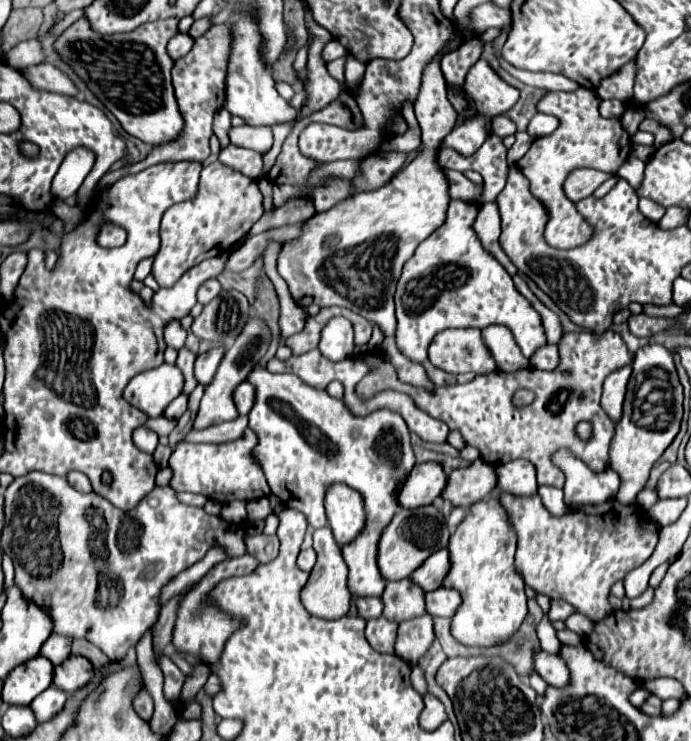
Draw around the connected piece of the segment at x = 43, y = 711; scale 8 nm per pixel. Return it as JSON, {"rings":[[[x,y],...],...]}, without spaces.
{"rings":[[[51,685],[39,697],[35,697],[35,701],[29,707],[35,713],[37,723],[47,723],[63,709],[65,703],[67,703],[67,693],[61,693],[55,685]]]}

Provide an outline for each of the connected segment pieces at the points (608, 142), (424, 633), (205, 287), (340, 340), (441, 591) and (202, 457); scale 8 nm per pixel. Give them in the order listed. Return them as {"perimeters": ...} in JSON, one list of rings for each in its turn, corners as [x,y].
{"perimeters":[[[[579,87],[577,91],[563,93],[551,91],[539,103],[537,111],[555,115],[561,125],[555,133],[535,139],[529,151],[519,159],[519,169],[531,183],[531,193],[547,207],[549,221],[545,225],[545,241],[557,249],[571,249],[581,245],[591,237],[591,227],[577,213],[575,203],[571,203],[563,191],[563,181],[577,167],[593,167],[605,173],[617,173],[617,169],[627,161],[631,153],[631,139],[621,125],[621,117],[603,119],[599,115],[599,97],[595,91]]],[[[423,615],[417,619],[409,619],[399,623],[395,642],[395,654],[409,665],[417,665],[419,657],[431,647],[433,635],[433,621],[431,617]]],[[[207,279],[207,281],[199,287],[199,291],[197,291],[197,301],[199,301],[201,305],[207,305],[213,297],[219,295],[219,291],[221,291],[219,281],[217,281],[217,279]]],[[[331,319],[323,331],[319,349],[325,357],[333,357],[333,361],[343,361],[355,351],[353,343],[353,327],[347,319]]],[[[439,587],[435,591],[425,593],[425,601],[427,601],[427,613],[431,617],[451,617],[459,607],[461,597],[453,589]]],[[[245,429],[245,433],[229,443],[181,443],[173,451],[169,459],[169,467],[173,469],[171,477],[171,489],[175,491],[189,491],[205,495],[207,499],[227,503],[233,499],[251,501],[261,499],[271,493],[267,479],[263,477],[263,469],[259,469],[255,461],[255,445],[257,437],[251,429]]]]}

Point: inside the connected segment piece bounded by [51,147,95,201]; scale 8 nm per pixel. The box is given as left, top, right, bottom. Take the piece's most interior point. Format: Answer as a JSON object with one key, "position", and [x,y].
{"position":[78,163]}

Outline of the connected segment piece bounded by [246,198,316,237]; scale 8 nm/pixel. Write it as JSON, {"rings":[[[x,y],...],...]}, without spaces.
{"rings":[[[298,198],[287,202],[280,207],[268,213],[264,213],[257,221],[246,237],[253,237],[253,235],[261,235],[272,228],[279,228],[287,224],[293,224],[311,217],[316,211],[313,203],[307,198]]]}

